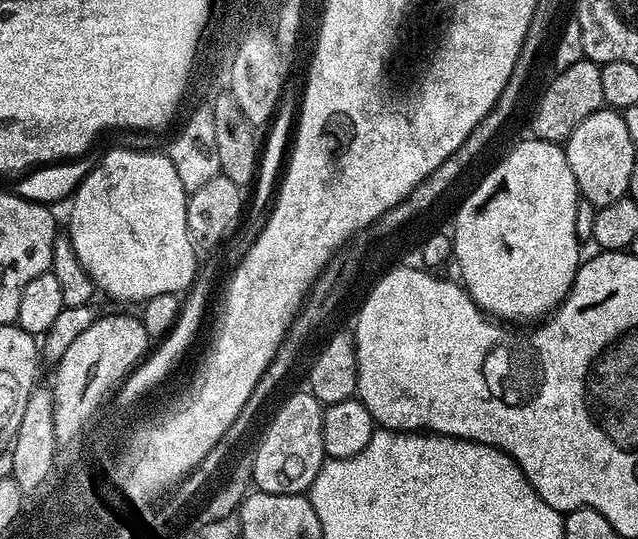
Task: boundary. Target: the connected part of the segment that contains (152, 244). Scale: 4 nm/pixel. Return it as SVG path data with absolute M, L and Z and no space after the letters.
M116 148L113 152L103 153L99 157L97 167L88 176L85 176L70 197L72 209L68 212L66 235L74 246L74 254L78 254L78 262L82 262L86 274L90 276L93 284L101 293L105 292L112 300L125 300L128 304L138 303L137 305L139 305L141 302L147 302L150 298L158 298L158 294L170 294L171 292L180 294L190 289L198 273L198 263L196 264L198 252L188 233L188 223L186 222L188 198L189 193L184 191L182 178L178 178L178 170L174 170L170 158L163 151L135 152L132 148Z

